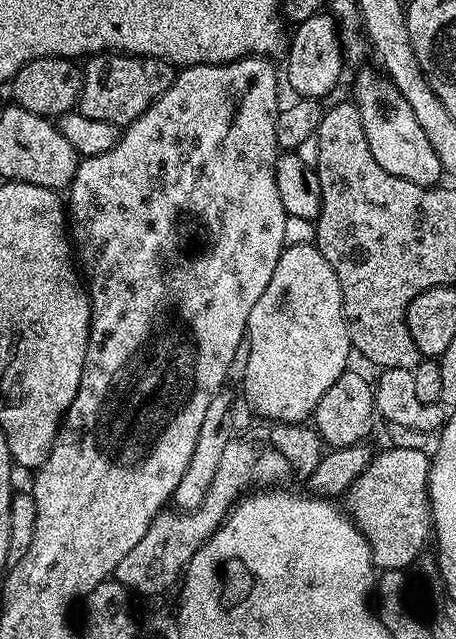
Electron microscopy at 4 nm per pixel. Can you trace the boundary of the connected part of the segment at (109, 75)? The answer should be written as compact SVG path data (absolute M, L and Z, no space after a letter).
M116 53L111 57L89 58L87 63L84 92L80 95L78 109L86 117L117 125L133 123L157 97L172 87L172 82L177 77L173 64L164 59L129 57Z

